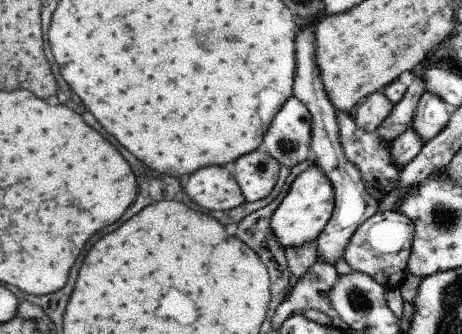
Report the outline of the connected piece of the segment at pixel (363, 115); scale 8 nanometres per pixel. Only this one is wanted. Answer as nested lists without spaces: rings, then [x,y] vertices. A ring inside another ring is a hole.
[[[382,91],[373,92],[355,110],[358,126],[366,132],[375,132],[390,114],[393,106],[390,99]]]

